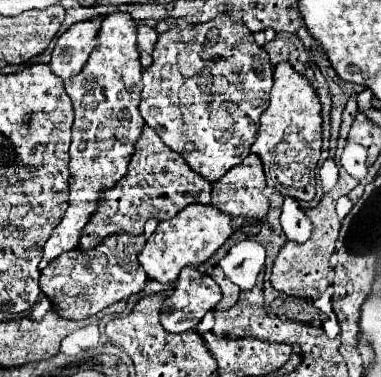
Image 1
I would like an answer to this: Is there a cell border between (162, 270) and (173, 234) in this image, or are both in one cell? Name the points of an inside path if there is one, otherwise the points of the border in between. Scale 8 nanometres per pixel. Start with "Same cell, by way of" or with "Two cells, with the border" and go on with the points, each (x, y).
Same cell, by way of (164, 262)

